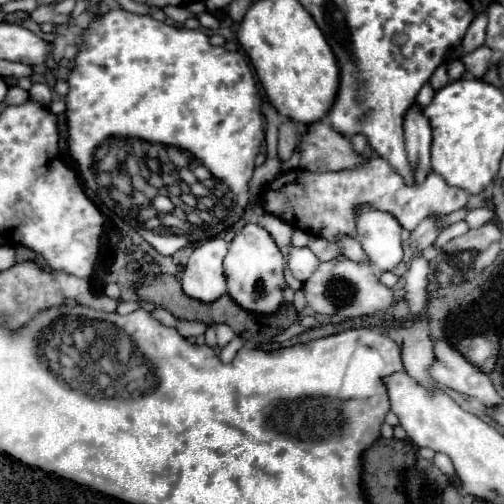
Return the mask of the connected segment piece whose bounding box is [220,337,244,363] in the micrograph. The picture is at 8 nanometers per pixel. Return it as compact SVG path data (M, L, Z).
M234 337L226 347L222 347L222 351L220 351L220 359L222 359L224 363L230 363L242 347L244 347L244 341L242 341L240 337Z

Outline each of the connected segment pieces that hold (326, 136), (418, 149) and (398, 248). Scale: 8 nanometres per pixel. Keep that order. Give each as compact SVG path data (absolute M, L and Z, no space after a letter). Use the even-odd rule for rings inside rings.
M322 121L310 125L310 133L298 141L298 147L302 151L300 167L308 171L356 169L366 163L366 157L354 151L350 137L334 133Z
M416 103L406 111L404 117L404 141L410 163L414 165L416 171L416 183L420 185L430 171L432 131L430 131L430 123L426 121L422 109Z
M368 205L358 207L356 213L358 241L366 251L368 259L378 271L392 271L402 261L402 239L400 223L384 211L374 211Z

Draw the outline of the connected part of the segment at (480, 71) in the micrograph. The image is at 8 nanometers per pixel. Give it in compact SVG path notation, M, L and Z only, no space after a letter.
M478 47L466 55L460 57L460 61L466 65L466 71L474 77L482 77L488 71L488 65L492 61L492 51L488 47Z

